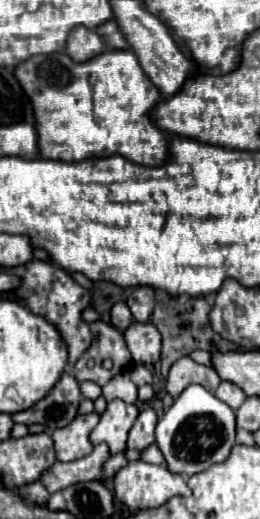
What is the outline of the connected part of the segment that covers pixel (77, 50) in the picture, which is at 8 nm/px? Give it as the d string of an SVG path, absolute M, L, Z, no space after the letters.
M75 26L69 36L67 36L67 46L65 52L75 60L75 62L87 62L101 54L105 50L103 40L89 28Z

